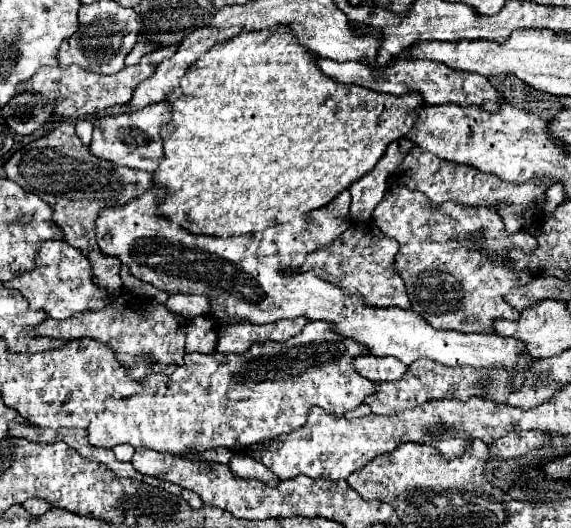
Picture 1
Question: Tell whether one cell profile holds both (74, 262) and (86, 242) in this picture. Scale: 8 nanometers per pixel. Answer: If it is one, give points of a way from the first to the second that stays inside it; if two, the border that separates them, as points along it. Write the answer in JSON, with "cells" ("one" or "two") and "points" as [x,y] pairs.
{"cells":"two","points":[[63,240],[68,245],[79,249],[79,252],[86,254],[87,260],[91,261],[95,284],[104,289]]}

